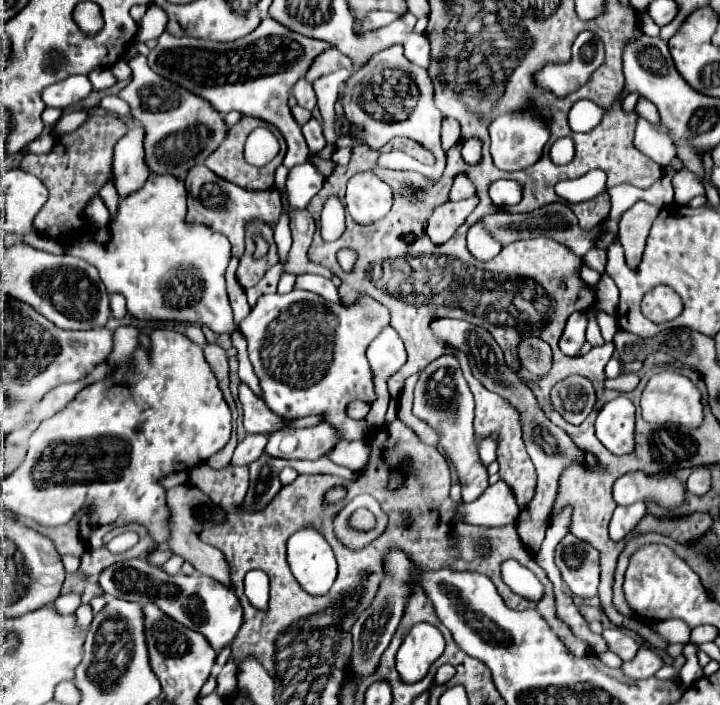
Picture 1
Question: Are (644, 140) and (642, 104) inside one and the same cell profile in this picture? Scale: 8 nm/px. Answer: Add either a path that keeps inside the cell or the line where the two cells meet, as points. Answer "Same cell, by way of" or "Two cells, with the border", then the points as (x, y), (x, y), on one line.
Two cells, with the border (639, 117), (648, 119), (652, 124), (657, 125), (658, 129), (663, 134), (668, 134)

